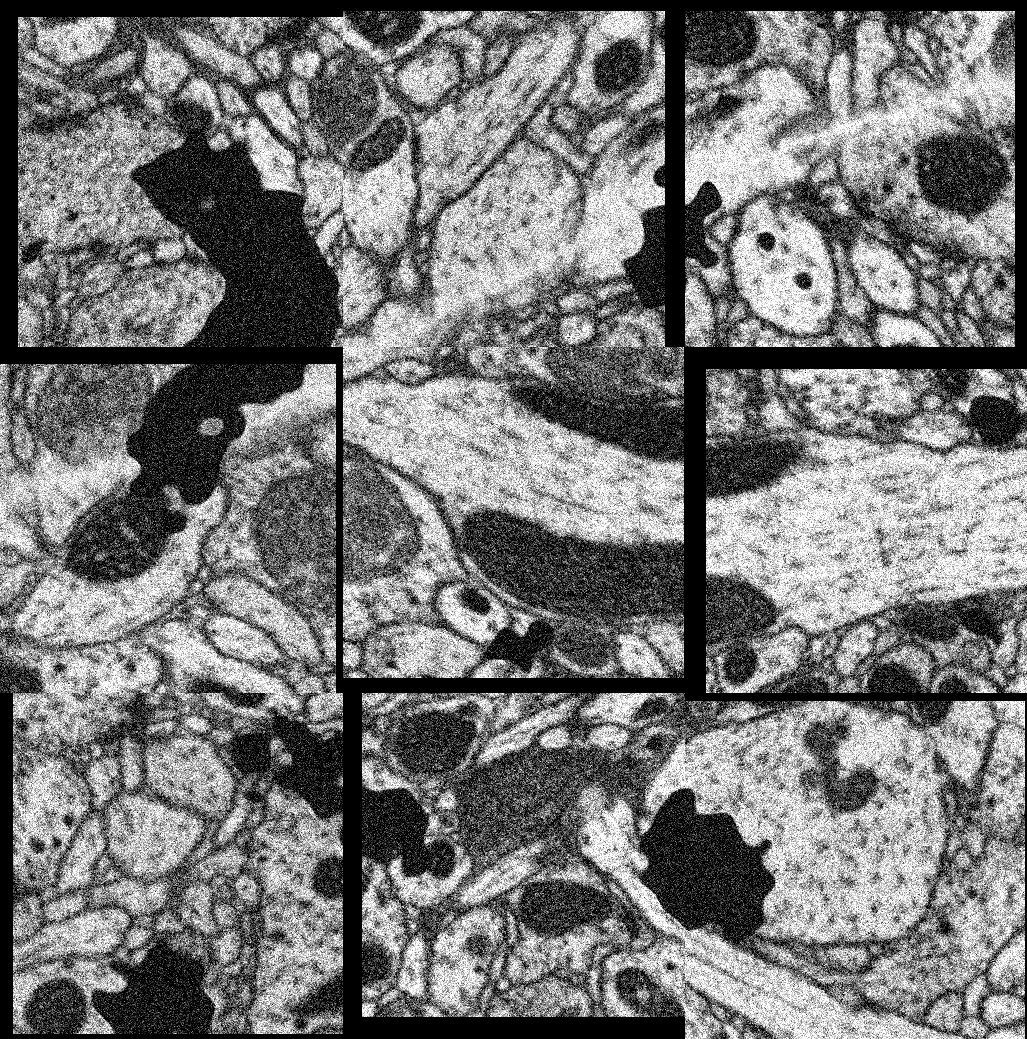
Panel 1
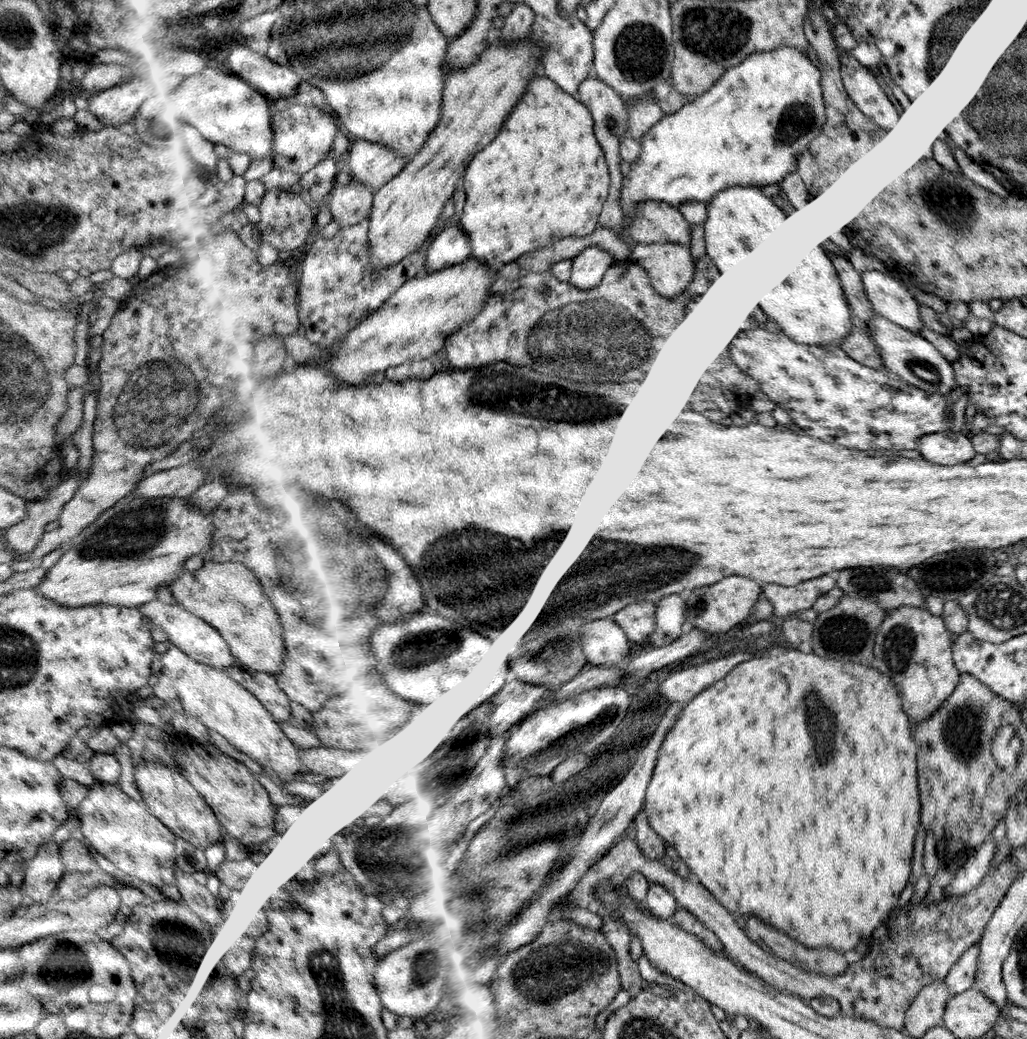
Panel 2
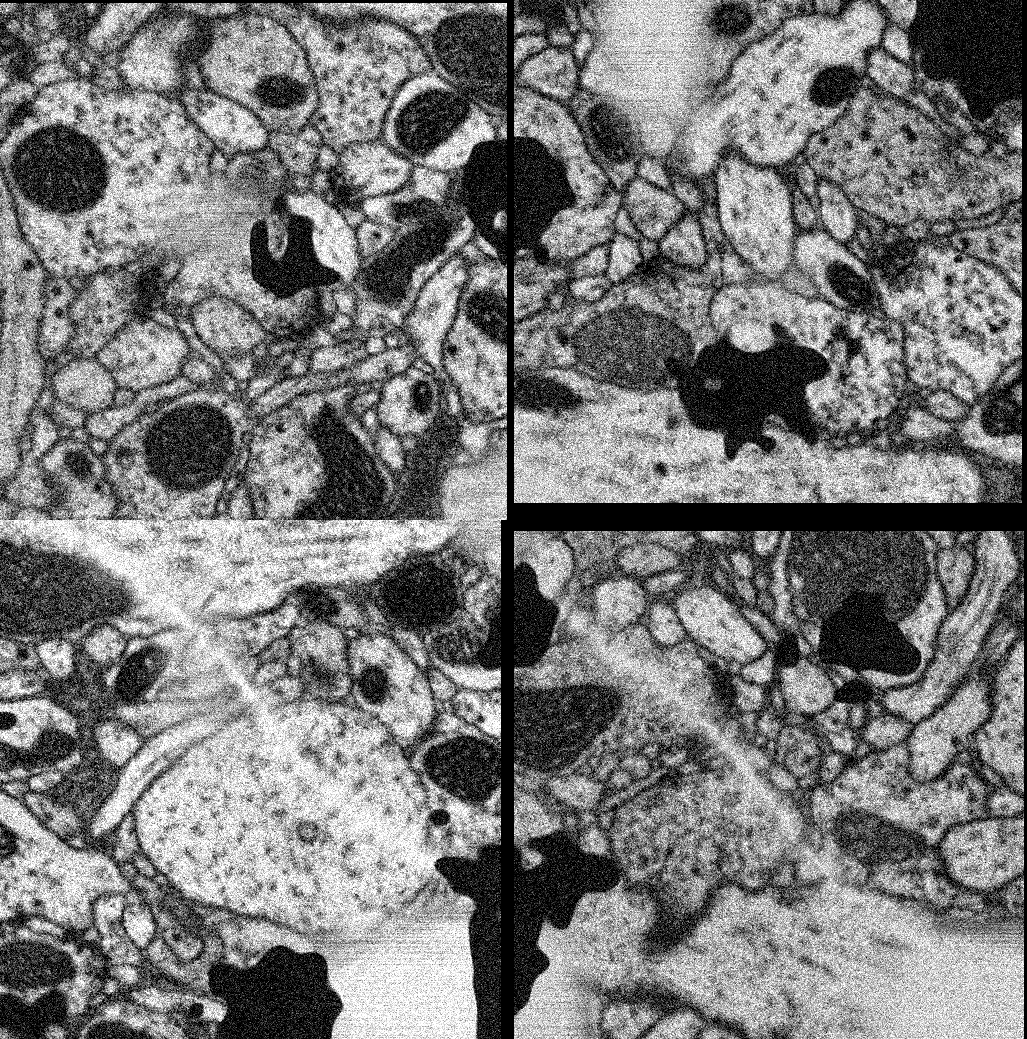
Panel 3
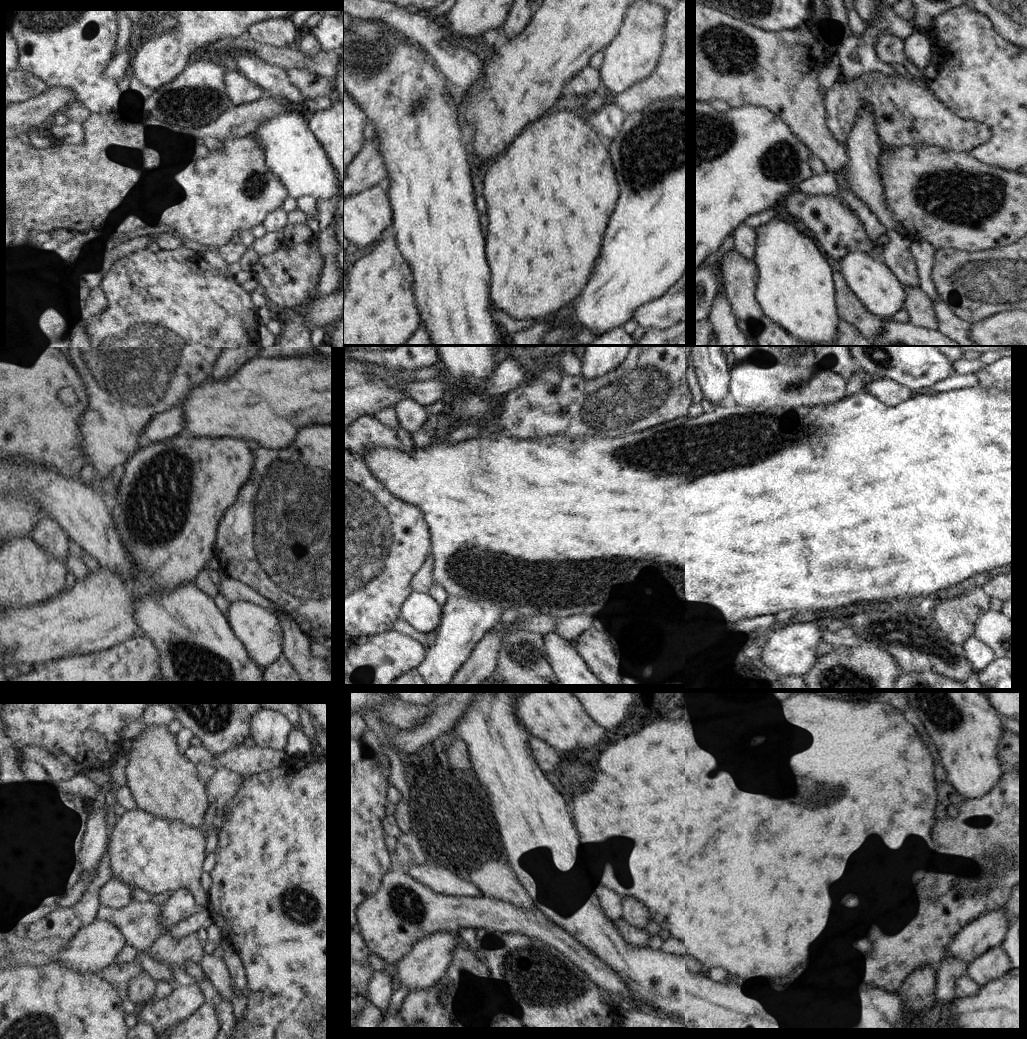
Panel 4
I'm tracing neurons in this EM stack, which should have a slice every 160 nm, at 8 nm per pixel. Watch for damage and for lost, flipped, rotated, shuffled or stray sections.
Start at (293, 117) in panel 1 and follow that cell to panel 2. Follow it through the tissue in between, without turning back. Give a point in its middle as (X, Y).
(281, 82)

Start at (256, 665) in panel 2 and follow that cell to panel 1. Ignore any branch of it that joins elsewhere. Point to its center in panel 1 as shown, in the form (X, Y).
(237, 594)

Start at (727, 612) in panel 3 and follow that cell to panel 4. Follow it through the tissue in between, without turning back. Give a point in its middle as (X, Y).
(292, 151)

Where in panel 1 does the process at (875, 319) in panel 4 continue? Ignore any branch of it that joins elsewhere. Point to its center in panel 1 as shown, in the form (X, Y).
(855, 304)

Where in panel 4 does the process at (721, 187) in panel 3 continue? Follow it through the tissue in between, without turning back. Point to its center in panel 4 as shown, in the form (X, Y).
(796, 285)

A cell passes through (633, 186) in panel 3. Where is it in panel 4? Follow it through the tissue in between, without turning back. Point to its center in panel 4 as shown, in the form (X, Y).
(739, 278)

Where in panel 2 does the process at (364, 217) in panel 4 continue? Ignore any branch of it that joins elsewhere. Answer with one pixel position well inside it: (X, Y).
(370, 164)

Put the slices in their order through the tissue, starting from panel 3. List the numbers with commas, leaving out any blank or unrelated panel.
3, 2, 1, 4

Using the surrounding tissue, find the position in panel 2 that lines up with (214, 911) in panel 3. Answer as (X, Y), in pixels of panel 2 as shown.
(729, 895)

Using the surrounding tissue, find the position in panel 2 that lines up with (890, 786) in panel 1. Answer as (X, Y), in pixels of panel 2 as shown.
(856, 751)

